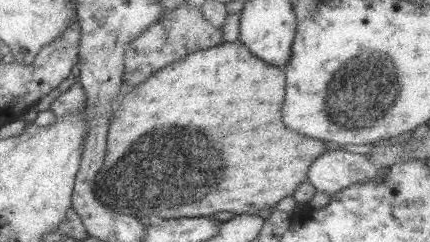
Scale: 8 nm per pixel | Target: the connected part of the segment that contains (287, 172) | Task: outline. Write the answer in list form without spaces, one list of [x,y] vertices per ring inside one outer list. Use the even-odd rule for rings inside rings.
[[[239,40],[231,43],[223,42],[204,50],[195,50],[163,66],[160,70],[156,70],[156,73],[150,75],[144,83],[137,85],[135,90],[128,91],[125,97],[121,99],[119,107],[113,112],[107,130],[106,156],[103,158],[103,166],[97,173],[93,186],[97,197],[102,201],[102,204],[112,207],[115,212],[123,215],[135,213],[140,218],[149,216],[154,220],[204,217],[216,212],[256,215],[258,210],[273,209],[278,200],[292,195],[296,186],[307,180],[307,168],[318,156],[327,151],[324,141],[304,138],[304,136],[288,130],[282,124],[280,108],[282,108],[282,100],[284,100],[284,82],[286,80],[284,80],[284,69],[282,67],[261,61],[260,58],[246,49]]]

